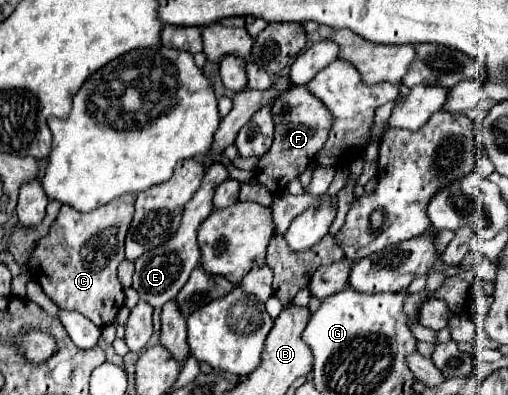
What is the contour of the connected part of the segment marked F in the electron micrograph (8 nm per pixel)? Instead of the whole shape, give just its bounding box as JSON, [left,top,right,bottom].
[253,86,331,194]

